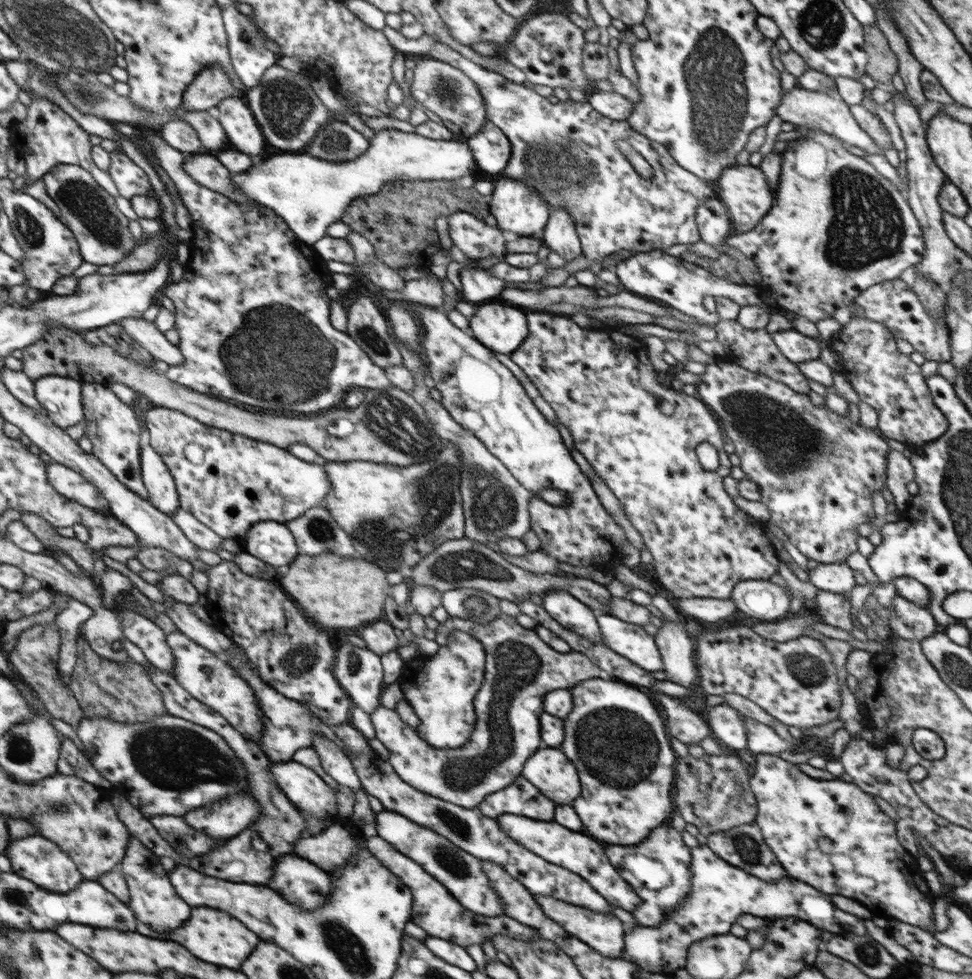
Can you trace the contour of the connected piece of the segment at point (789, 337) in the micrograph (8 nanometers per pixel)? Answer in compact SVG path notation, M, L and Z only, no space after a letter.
M796 329L777 331L771 334L782 354L794 364L819 358L821 348L819 341L800 334Z

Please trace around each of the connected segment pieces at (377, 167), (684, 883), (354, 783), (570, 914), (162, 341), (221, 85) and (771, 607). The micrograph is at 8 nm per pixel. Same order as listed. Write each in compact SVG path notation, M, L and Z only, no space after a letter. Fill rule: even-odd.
M384 129L374 132L367 152L356 160L326 161L310 154L282 154L255 161L248 171L231 174L231 179L250 200L274 211L298 239L312 246L327 235L330 224L341 220L354 200L380 192L387 182L454 181L468 174L479 174L479 169L466 142L431 140L415 132Z
M664 823L657 826L654 830L650 831L650 834L646 837L646 840L642 840L642 844L636 844L636 846L614 846L614 844L608 844L605 852L609 858L609 861L614 864L614 868L617 868L618 874L630 882L630 886L634 886L634 892L640 896L640 900L644 904L639 904L638 908L632 912L632 916L636 918L636 922L640 926L658 926L660 922L672 915L676 910L676 907L689 895L691 891L691 876L690 863L691 863L691 849L683 841L681 833L672 827L671 823ZM632 852L632 854L642 854L642 856L648 856L652 860L657 860L664 866L664 870L667 870L671 874L672 882L670 886L660 888L660 890L648 890L644 888L630 870L624 868L624 856Z
M317 734L311 746L318 753L322 768L338 784L348 786L352 790L363 790L359 776L348 755L337 744L334 744L333 740Z
M534 896L537 903L541 906L541 909L549 916L554 922L564 927L566 932L580 938L582 942L586 942L590 948L594 948L596 952L602 954L606 958L620 958L622 950L624 950L624 928L622 928L622 922L618 920L617 916L606 916L606 913L591 911L588 907L578 908L578 905L572 906L572 904L552 898L551 896Z
M138 317L122 319L118 323L134 342L153 356L154 361L163 360L170 367L184 362L183 354L177 345L172 344L153 322L149 322L144 317Z
M218 64L216 67L206 68L197 76L197 79L193 81L189 89L184 94L184 102L181 106L186 110L193 111L213 111L214 107L224 100L225 98L234 97L237 95L237 90L234 89L233 82L228 80L228 74L222 70L222 66Z
M743 580L734 585L731 599L748 616L776 622L787 617L791 600L787 590L770 580Z

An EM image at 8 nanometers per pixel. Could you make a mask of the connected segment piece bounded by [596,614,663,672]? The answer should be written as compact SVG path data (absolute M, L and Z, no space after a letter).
M597 614L596 617L603 643L608 648L648 672L663 670L655 638L647 634L644 628L612 615Z

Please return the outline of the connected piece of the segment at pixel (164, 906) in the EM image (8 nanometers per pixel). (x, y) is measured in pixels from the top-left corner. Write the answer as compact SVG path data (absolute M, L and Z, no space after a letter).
M132 836L128 850L130 852L126 852L126 856L121 863L121 869L128 880L131 896L130 908L134 908L134 912L138 912L136 918L142 920L144 924L148 924L150 928L154 928L156 932L172 932L174 928L182 926L182 922L190 918L190 906L172 888L166 872L160 866L158 856L154 856L142 844L142 841L134 836Z

